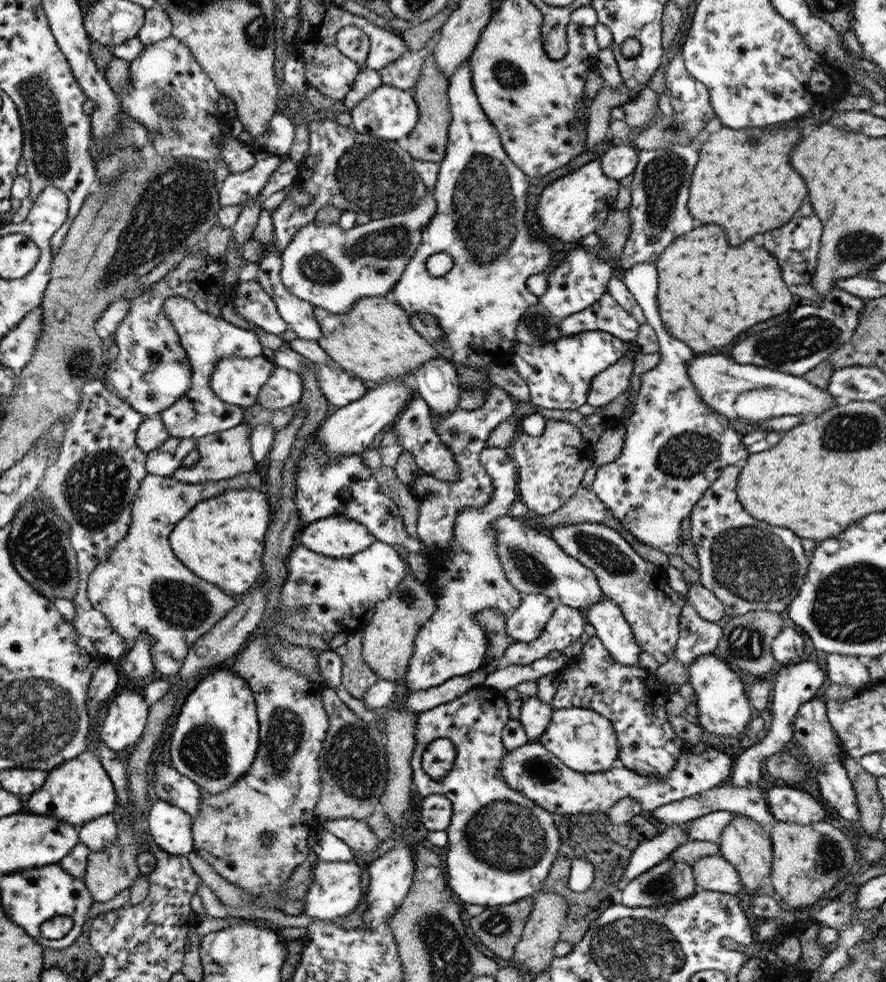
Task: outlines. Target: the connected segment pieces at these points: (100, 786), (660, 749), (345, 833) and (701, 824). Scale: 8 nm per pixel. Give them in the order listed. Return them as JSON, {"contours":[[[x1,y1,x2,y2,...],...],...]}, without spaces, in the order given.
{"contours":[[[86,750,76,759,59,764,54,771,49,771,47,780,38,791,25,798,25,810,40,816,54,816,68,824,82,827,89,820,110,815,116,808,115,783,99,757]],[[592,636,590,640,584,644,580,655,572,657,566,668,557,674,556,683,557,691,551,704,554,709,589,708,590,710,596,711,598,714,605,716,608,718,608,720,610,720,612,726,614,727,615,733,617,734,617,741,619,744,619,765,630,768,634,772,640,773,640,776,651,776,652,778,661,778,667,776,667,774,676,766,678,757,681,755,685,744,682,741,682,738,676,735,676,732,672,729,670,720,668,719,668,712,667,708,665,707,670,695,668,687,664,683,660,682,660,680,658,680,655,674,651,671,651,668,644,668,643,666,627,667,623,664,620,664,619,662,616,662,616,659,613,659,612,656,609,655,608,650,606,650,606,647,603,646,600,638,598,638,598,636]],[[355,818,324,819,322,827,336,838,340,838,354,852,375,852,382,844,366,820,356,820]],[[721,810,702,815,700,818,694,818,683,823,689,830,684,842,692,840,720,842,720,834,725,829,728,822,733,820,735,813]]]}

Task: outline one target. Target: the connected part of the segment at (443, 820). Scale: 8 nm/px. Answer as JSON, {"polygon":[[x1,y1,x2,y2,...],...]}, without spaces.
{"polygon":[[436,793,424,796,421,805,420,826,423,832,445,831,453,813,451,800,443,794]]}

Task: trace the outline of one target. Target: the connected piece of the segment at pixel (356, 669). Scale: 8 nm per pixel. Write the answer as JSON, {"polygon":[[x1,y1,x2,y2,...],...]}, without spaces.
{"polygon":[[363,632,350,634,345,646,346,656,341,658,343,660,341,682,354,698,363,700,367,690,379,680,379,676,364,660]]}

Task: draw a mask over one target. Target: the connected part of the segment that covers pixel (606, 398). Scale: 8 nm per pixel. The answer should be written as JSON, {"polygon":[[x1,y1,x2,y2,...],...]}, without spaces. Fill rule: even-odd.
{"polygon":[[627,352,612,367,606,368,592,379,587,395,587,402,594,408,602,408,613,402,616,397,626,393,631,386,636,352]]}

